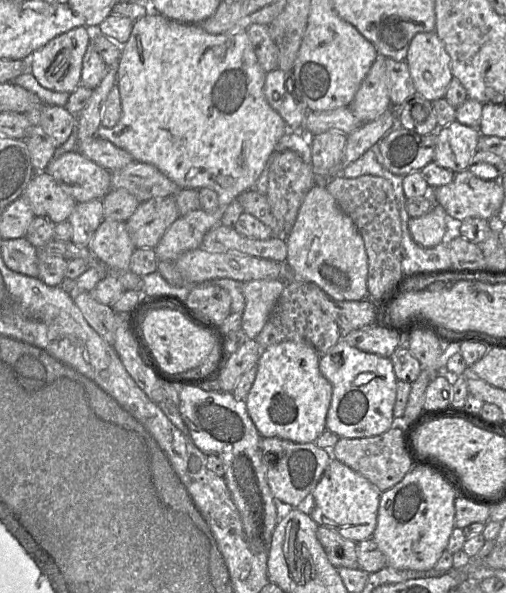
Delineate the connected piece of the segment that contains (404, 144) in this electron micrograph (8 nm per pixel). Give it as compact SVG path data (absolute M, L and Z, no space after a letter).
M395 126L374 147L377 161L389 172L405 176L433 162L436 132L425 136Z

